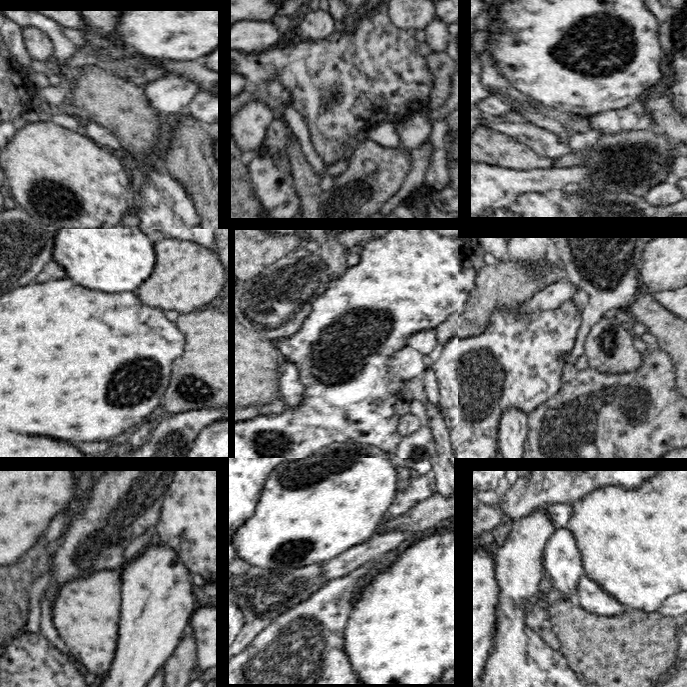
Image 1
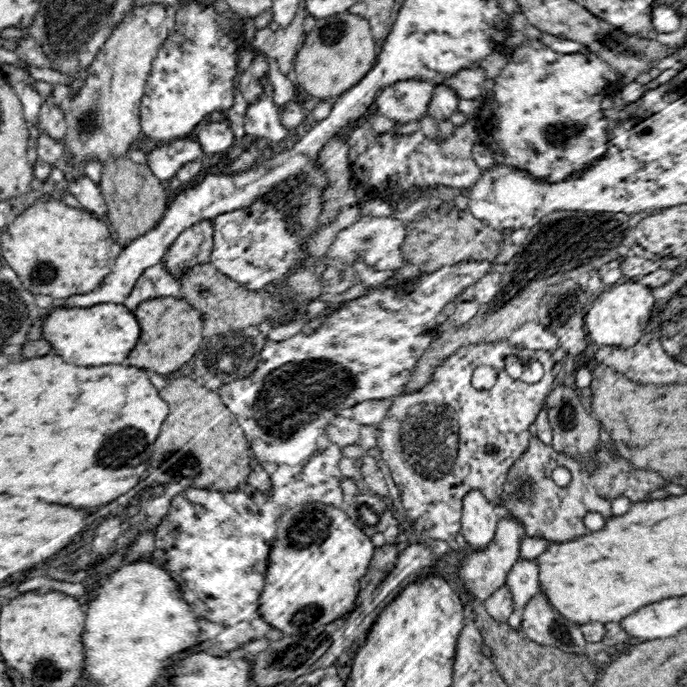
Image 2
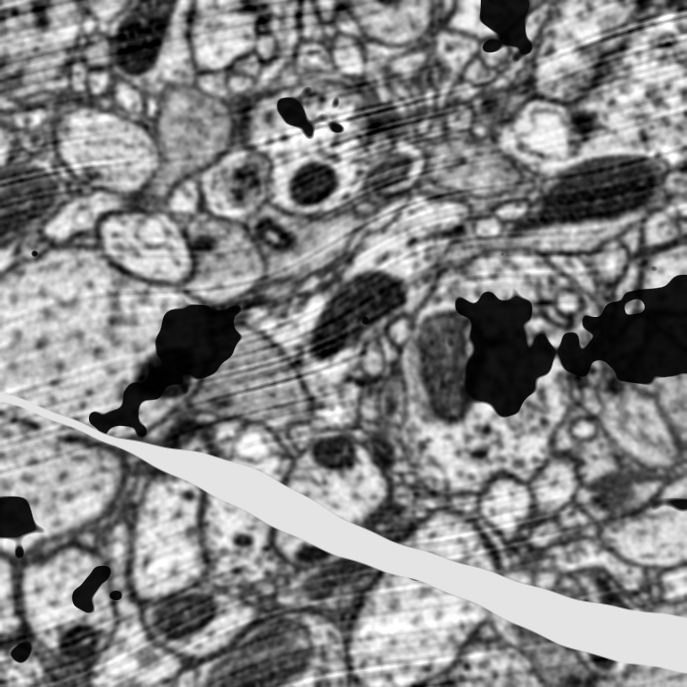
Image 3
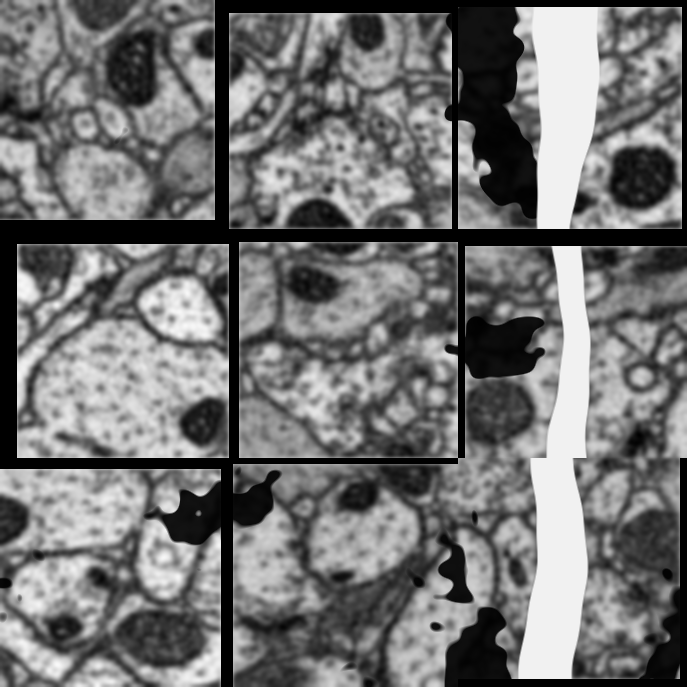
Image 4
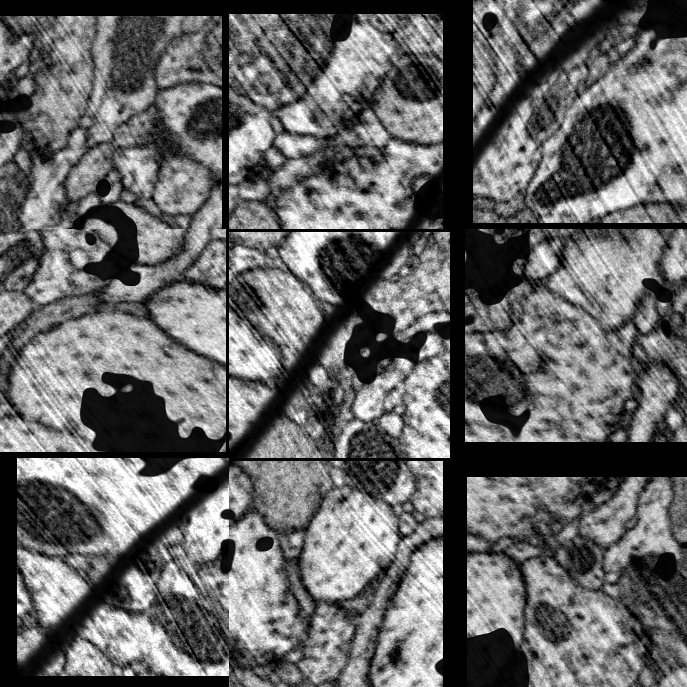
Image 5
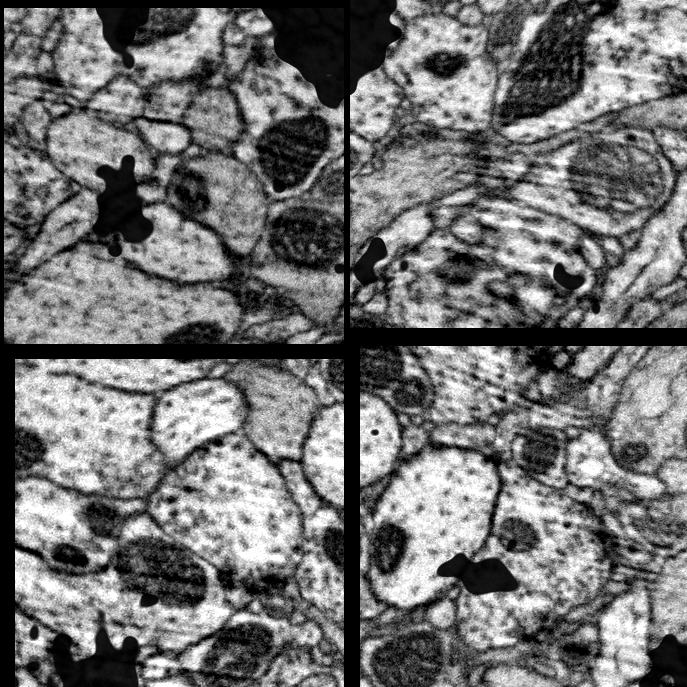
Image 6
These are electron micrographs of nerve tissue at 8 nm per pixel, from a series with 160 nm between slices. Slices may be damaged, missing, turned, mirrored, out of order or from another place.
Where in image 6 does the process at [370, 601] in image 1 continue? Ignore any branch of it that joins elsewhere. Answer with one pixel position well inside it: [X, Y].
[440, 511]

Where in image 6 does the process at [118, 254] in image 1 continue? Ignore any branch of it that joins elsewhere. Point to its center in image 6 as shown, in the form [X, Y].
[161, 243]

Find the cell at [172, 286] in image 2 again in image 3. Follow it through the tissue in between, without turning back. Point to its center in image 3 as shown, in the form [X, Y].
[187, 198]

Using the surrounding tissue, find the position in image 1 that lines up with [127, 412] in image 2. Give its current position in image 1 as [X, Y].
[153, 345]

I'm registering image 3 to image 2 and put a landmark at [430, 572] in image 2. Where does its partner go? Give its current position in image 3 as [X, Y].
[442, 524]

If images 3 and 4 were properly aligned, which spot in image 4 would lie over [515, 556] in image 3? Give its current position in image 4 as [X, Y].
[504, 587]

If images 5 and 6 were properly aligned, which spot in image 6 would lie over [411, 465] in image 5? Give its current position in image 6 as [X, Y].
[408, 374]

